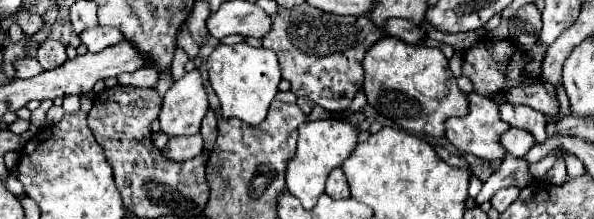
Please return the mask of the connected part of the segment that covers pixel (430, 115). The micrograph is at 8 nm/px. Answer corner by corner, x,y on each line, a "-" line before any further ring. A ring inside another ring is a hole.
383,37
377,41
363,57
363,91
367,95
367,101
371,107
375,107
383,117
397,123
401,129
415,133
415,135
429,135
429,137
443,137
445,135
445,119
449,117
461,117
465,111
469,111
469,103
465,95
459,91
457,81
453,81
453,75
449,71
445,55
427,45
407,45
405,41
397,37

